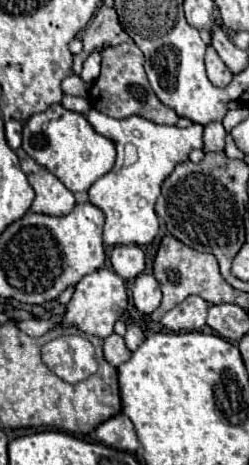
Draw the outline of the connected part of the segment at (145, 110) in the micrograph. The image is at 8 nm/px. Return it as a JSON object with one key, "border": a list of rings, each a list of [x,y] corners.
{"border":[[[133,40],[113,46],[113,48],[111,46],[105,48],[101,54],[101,76],[89,88],[91,106],[111,118],[141,116],[141,118],[153,120],[157,124],[177,124],[177,120],[179,120],[177,112],[171,110],[169,106],[165,106],[151,90],[149,82],[147,82],[147,74],[143,70],[143,62],[145,62],[145,56],[135,46]]]}

